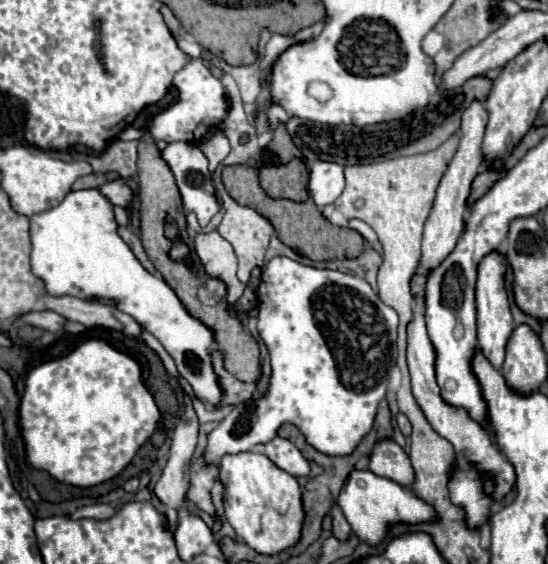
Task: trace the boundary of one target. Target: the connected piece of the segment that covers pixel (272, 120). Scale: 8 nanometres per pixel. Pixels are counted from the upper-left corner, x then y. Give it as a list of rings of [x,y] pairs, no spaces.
[[[271,106],[269,108],[269,112],[267,112],[267,118],[269,118],[269,124],[271,124],[271,128],[275,128],[277,126],[277,122],[287,122],[289,120],[289,114],[281,108],[281,106]]]

